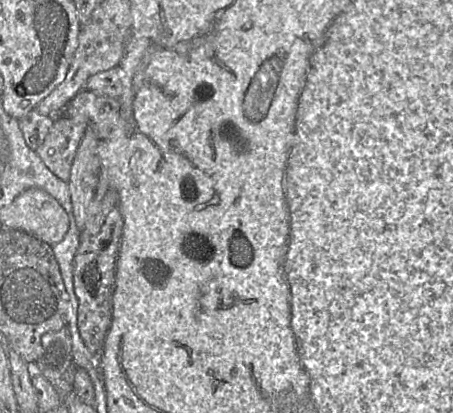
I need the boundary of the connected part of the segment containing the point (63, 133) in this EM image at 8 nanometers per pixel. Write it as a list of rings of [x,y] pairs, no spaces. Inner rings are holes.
[[[85,116],[58,117],[36,150],[48,169],[66,183],[88,125]]]

